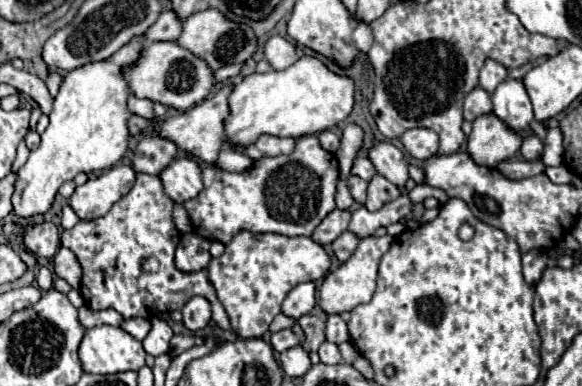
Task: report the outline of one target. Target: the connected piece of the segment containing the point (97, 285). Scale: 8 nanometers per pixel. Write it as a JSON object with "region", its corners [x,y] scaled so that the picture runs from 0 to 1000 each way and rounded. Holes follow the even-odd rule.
{"region":[[[237,448],[227,490],[206,521],[199,521],[199,531],[192,531],[192,541],[179,562],[168,562],[162,573],[134,573],[124,593],[113,593],[107,604],[107,635],[127,650],[127,661],[134,666],[134,676],[141,687],[141,702],[144,702],[137,759],[141,759],[144,780],[155,801],[165,801],[165,806],[168,801],[196,801],[213,826],[220,826],[220,821],[258,826],[261,816],[313,801],[313,790],[326,769],[347,764],[361,780],[364,826],[375,837],[375,847],[378,852],[395,852],[392,816],[388,816],[381,785],[371,769],[371,754],[368,754],[368,738],[357,723],[357,707],[354,702],[313,707],[299,692],[299,650],[302,650],[302,635],[309,624],[309,604],[306,604],[306,593],[296,573],[296,536],[299,536],[299,521],[282,500],[282,484],[275,479],[275,464],[265,459],[265,453]],[[254,666],[268,666],[271,702],[254,707],[247,697],[244,681]]]}

